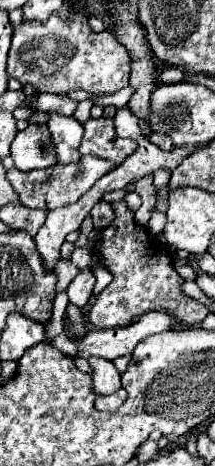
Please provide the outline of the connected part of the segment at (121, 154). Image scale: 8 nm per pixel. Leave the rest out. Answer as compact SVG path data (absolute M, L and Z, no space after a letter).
M91 117L83 123L83 127L85 127L85 135L79 145L81 155L95 155L111 161L113 167L119 167L137 149L137 141L121 139L115 135L113 119Z

